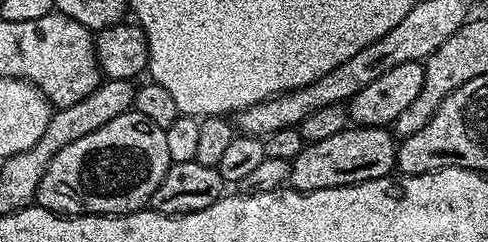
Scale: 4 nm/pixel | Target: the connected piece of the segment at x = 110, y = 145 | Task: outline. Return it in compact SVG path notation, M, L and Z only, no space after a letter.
M130 109L85 137L63 145L51 158L39 181L36 202L66 217L130 215L148 204L169 164L165 128Z

